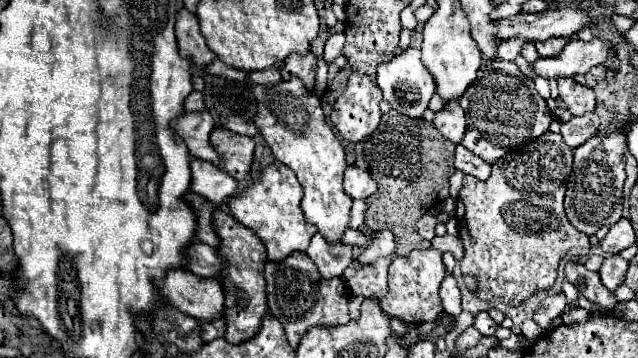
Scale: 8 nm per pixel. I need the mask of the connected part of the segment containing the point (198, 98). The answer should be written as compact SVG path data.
M193 91L187 99L185 99L185 111L203 111L205 109L205 99L203 93Z

